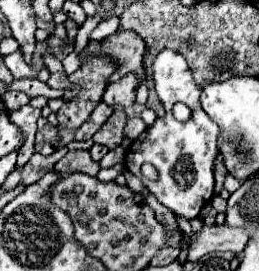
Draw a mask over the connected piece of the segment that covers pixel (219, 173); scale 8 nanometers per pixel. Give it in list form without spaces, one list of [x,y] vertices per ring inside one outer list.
[[[216,157],[214,159],[214,179],[216,179],[216,185],[214,185],[214,195],[220,193],[222,189],[222,183],[224,183],[224,177],[226,177],[226,169],[222,167],[222,157]]]

